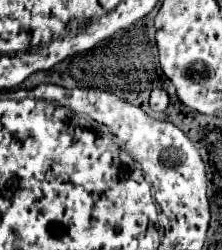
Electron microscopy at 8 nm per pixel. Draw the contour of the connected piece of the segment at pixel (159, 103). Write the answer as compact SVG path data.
M162 88L152 90L152 94L150 94L150 108L154 112L164 112L166 106L168 106L168 94L166 94L166 90L162 90Z

